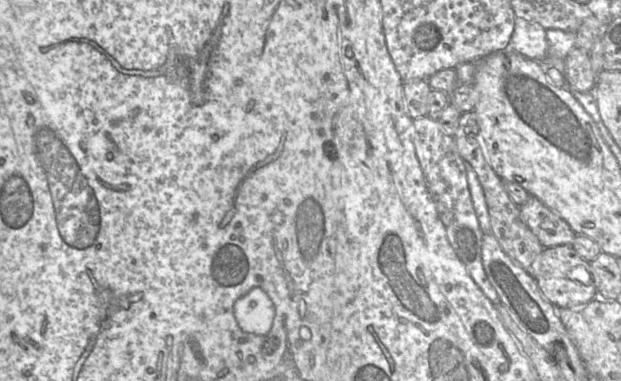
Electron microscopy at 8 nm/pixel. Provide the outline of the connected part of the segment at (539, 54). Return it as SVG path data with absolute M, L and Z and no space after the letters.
M516 17L509 47L529 59L542 63L545 67L554 66L564 74L564 60L546 59L548 52L546 29L538 23Z

